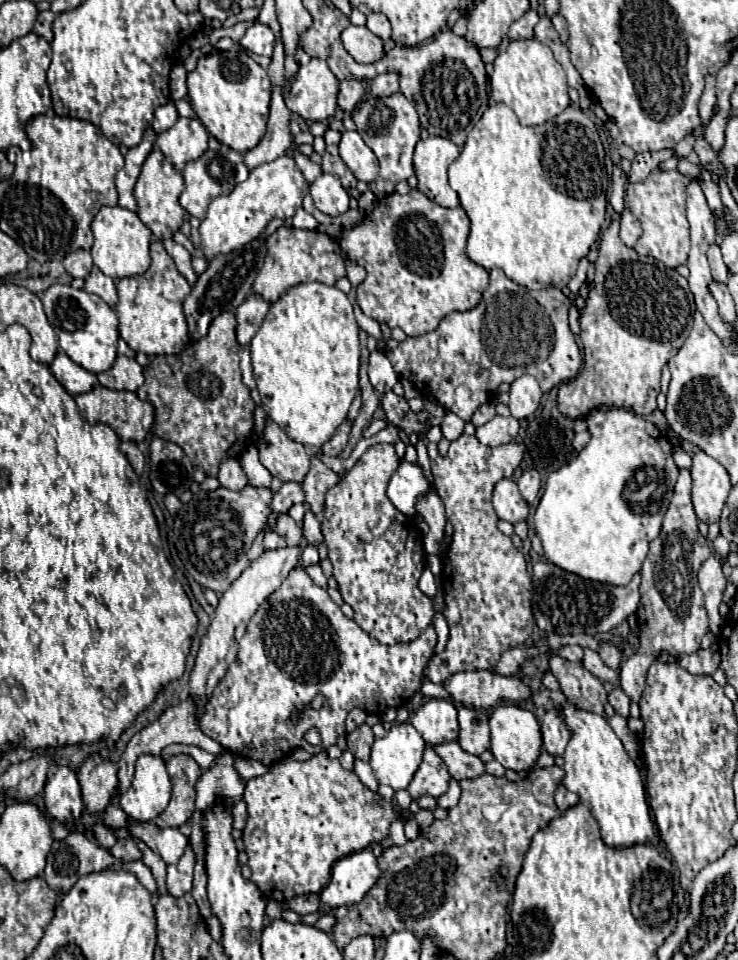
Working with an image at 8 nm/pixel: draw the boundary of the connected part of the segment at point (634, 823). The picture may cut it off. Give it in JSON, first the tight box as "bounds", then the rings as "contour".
{"bounds":[560,704,656,846],"contour":[[[566,704],[560,708],[560,718],[570,730],[568,746],[562,754],[566,772],[562,784],[580,796],[582,802],[590,806],[592,816],[600,824],[602,840],[608,846],[632,846],[640,842],[656,842],[654,822],[650,818],[650,808],[646,804],[646,792],[642,784],[640,770],[626,754],[620,738],[608,726],[606,718],[594,712],[586,712]]]}

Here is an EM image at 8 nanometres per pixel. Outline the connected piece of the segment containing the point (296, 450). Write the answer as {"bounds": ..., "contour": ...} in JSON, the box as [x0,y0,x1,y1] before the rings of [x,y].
{"bounds":[258,418,310,482],"contour":[[[266,418],[258,452],[262,466],[282,482],[302,482],[310,470],[310,454],[306,452],[304,444],[294,442],[270,418]]]}

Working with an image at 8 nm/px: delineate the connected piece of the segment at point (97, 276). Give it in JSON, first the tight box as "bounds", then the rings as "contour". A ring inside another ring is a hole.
{"bounds":[84,268,118,308],"contour":[[[92,268],[92,272],[86,276],[86,286],[84,286],[86,292],[92,292],[96,296],[100,296],[110,308],[116,306],[118,302],[118,296],[116,296],[116,284],[110,276],[106,276],[100,268]]]}

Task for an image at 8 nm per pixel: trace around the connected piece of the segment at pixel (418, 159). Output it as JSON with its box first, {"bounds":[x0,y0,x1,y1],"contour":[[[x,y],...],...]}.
{"bounds":[414,136,460,208],"contour":[[[430,136],[416,144],[414,170],[418,190],[444,208],[460,206],[458,194],[448,184],[448,166],[458,158],[458,154],[460,148],[442,136]]]}

